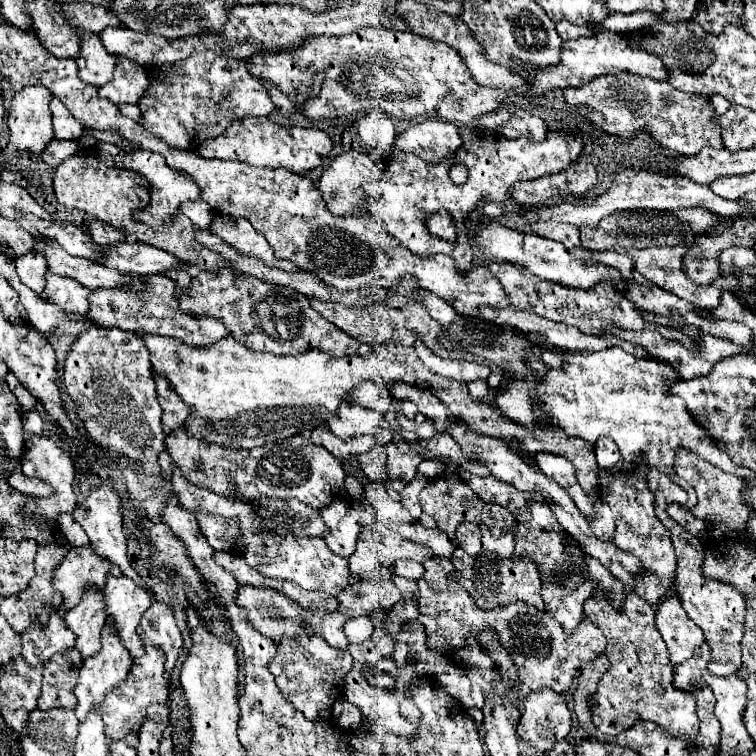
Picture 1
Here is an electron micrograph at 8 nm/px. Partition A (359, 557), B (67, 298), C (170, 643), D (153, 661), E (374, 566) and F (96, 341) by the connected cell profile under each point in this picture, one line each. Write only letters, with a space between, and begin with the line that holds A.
A E
B
C
D
F

